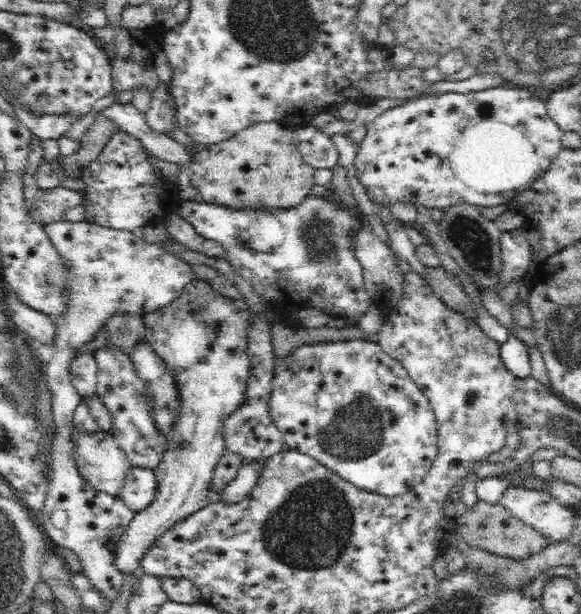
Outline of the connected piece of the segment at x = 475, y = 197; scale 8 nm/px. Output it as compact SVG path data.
M500 86L496 88L487 88L480 92L470 92L470 94L458 94L457 92L446 92L446 94L426 94L419 96L415 100L407 101L405 104L394 106L386 110L381 116L378 116L374 122L368 124L368 133L364 140L359 144L356 158L354 158L354 169L356 169L356 178L366 189L366 194L370 197L370 201L374 203L376 208L390 207L397 202L408 201L416 205L432 208L446 209L449 206L466 203L474 204L479 208L488 206L496 206L498 204L507 203L506 200L512 202L513 196L521 193L524 189L528 189L530 184L534 183L538 177L542 177L544 172L550 168L555 156L558 156L563 150L561 137L563 132L560 131L550 117L546 109L546 104L537 95L528 92L528 90L520 90L520 88Z

